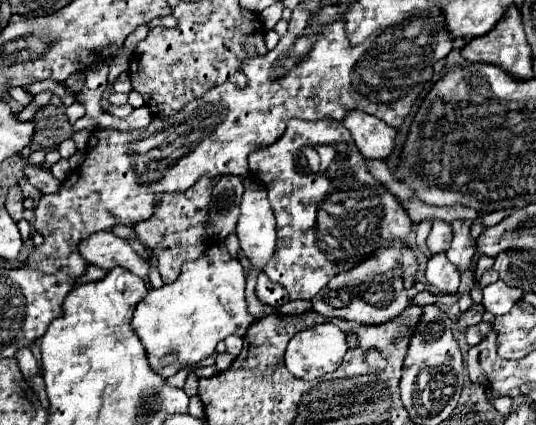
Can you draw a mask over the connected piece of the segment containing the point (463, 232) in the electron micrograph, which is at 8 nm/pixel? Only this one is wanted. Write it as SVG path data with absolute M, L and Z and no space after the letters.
M453 221L455 237L451 241L451 247L447 251L447 257L453 265L457 265L459 271L465 271L475 255L475 239L471 237L471 221Z

